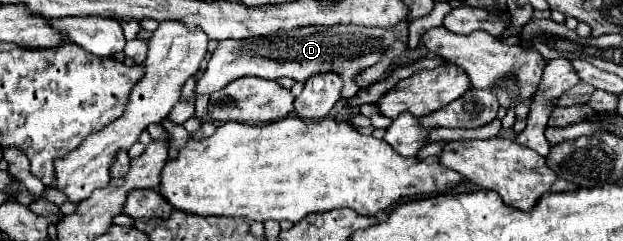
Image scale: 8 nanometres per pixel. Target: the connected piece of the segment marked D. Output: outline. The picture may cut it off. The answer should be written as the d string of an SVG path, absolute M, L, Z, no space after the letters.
M408 20L398 22L394 28L378 28L378 26L356 26L356 24L336 24L336 26L302 26L294 30L278 30L272 36L260 38L246 38L246 40L220 40L218 48L214 50L216 58L208 62L206 72L196 82L194 94L190 100L180 100L170 110L170 120L174 124L184 124L188 118L194 116L194 98L200 94L214 94L222 90L236 78L242 76L260 76L260 78L282 78L290 76L294 80L308 80L314 74L322 72L336 72L343 80L340 100L354 97L360 89L354 82L354 76L360 74L364 68L374 66L380 62L390 46L398 40L408 44Z

